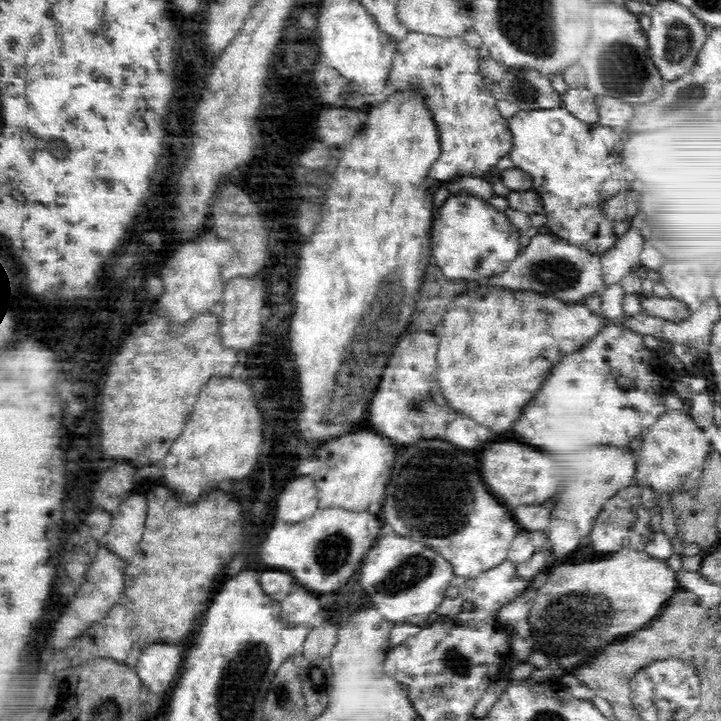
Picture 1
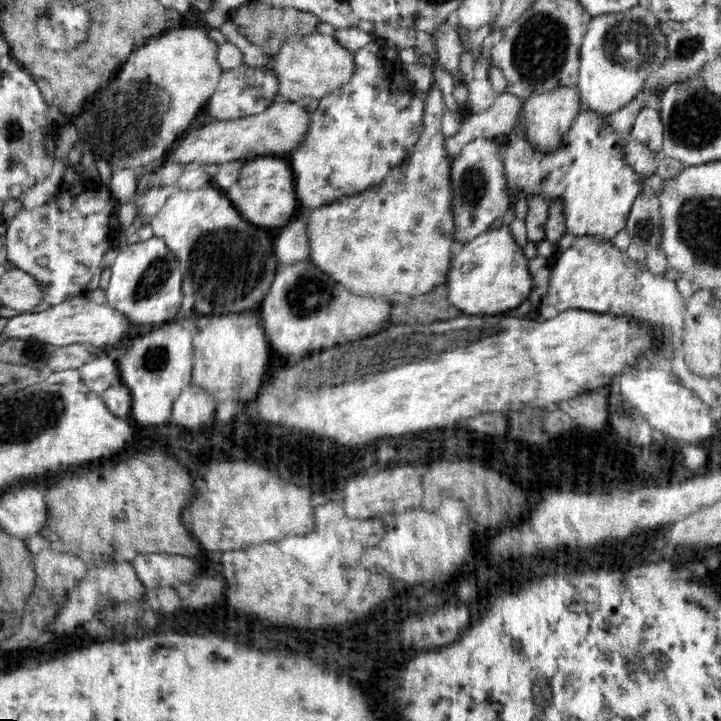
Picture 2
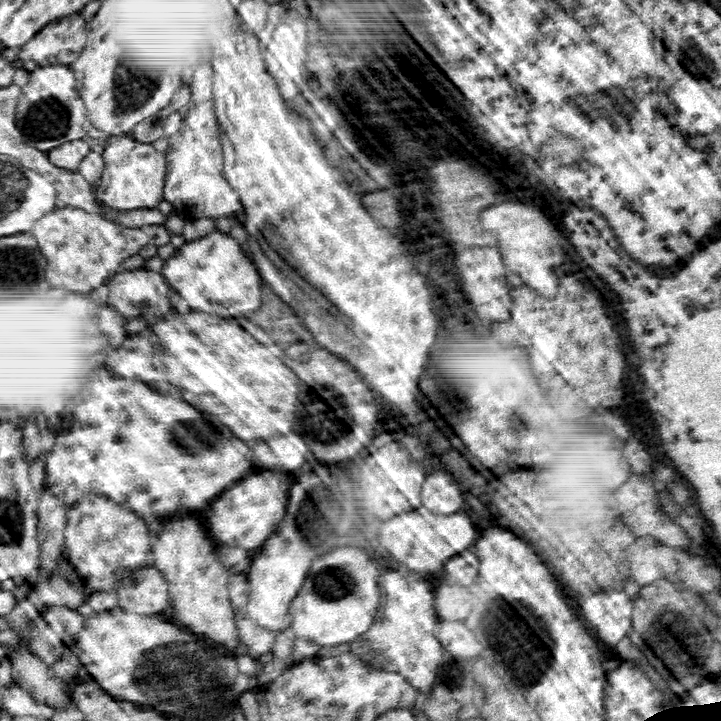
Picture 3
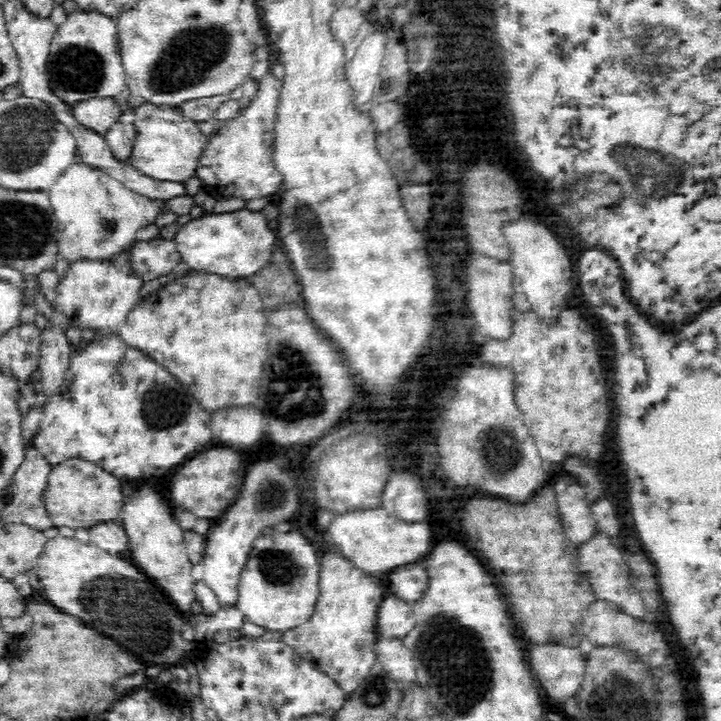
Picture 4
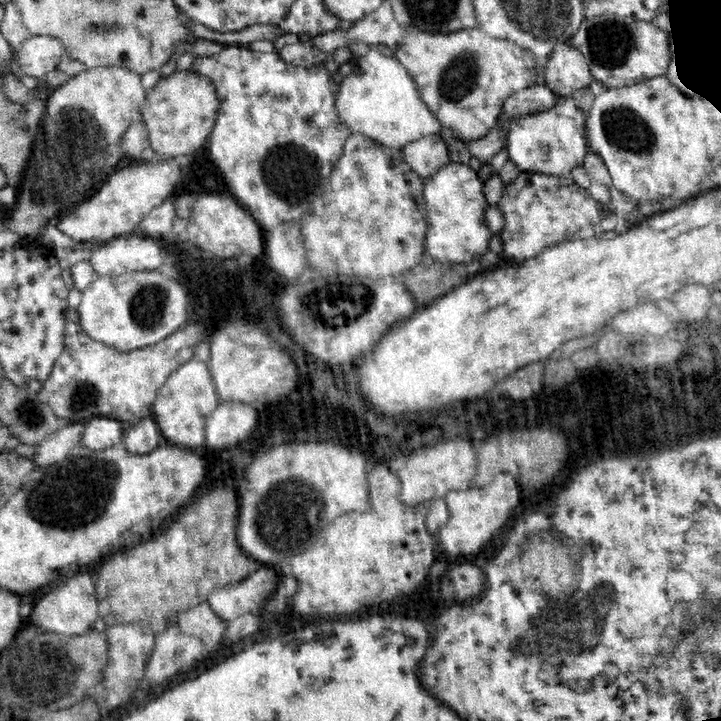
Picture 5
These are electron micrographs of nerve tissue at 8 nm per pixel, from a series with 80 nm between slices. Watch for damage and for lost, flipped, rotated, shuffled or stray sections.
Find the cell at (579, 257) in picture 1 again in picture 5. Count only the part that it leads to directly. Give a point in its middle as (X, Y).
(427, 155)

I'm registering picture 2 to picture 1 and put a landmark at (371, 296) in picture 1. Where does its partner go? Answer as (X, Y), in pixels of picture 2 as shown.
(409, 363)

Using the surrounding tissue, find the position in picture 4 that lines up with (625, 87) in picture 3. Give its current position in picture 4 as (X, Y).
(679, 153)

